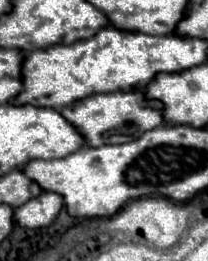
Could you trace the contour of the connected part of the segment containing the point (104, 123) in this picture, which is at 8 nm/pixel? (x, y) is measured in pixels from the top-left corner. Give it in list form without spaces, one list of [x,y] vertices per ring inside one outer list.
[[[141,91],[95,93],[71,103],[69,107],[63,107],[61,113],[83,133],[87,145],[91,147],[129,143],[139,139],[145,131],[151,131],[163,123],[163,103],[157,99],[147,99]]]

